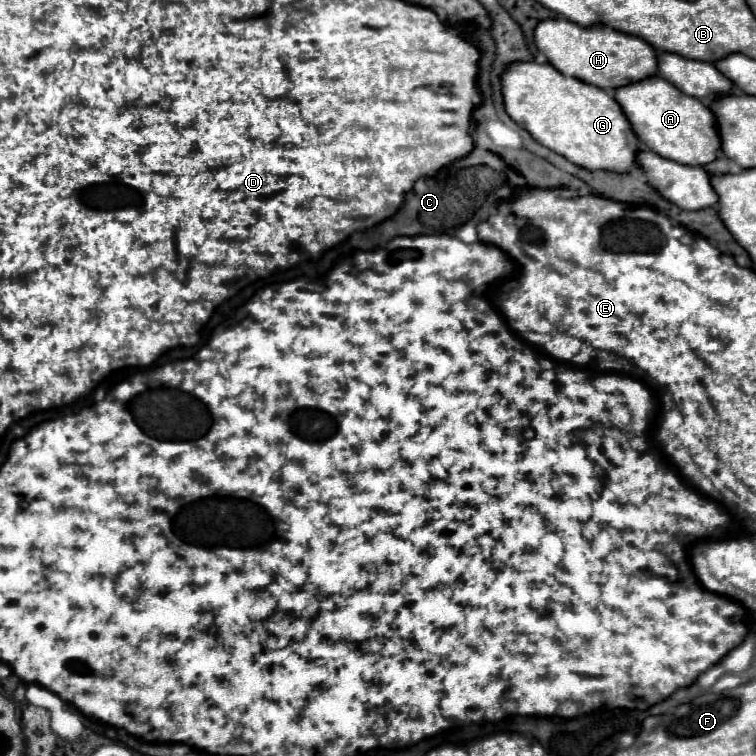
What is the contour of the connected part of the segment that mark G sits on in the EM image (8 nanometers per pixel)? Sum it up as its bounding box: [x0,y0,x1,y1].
[500,60,638,172]

